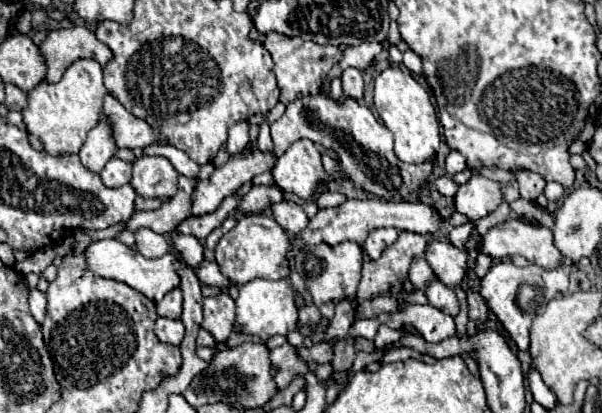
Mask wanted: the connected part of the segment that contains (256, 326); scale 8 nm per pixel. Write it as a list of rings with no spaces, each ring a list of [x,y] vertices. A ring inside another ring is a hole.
[[[253,279],[239,289],[237,297],[237,323],[241,323],[243,333],[255,335],[259,339],[267,339],[271,335],[287,335],[297,329],[297,313],[299,307],[295,303],[297,291],[289,283],[289,279]]]

